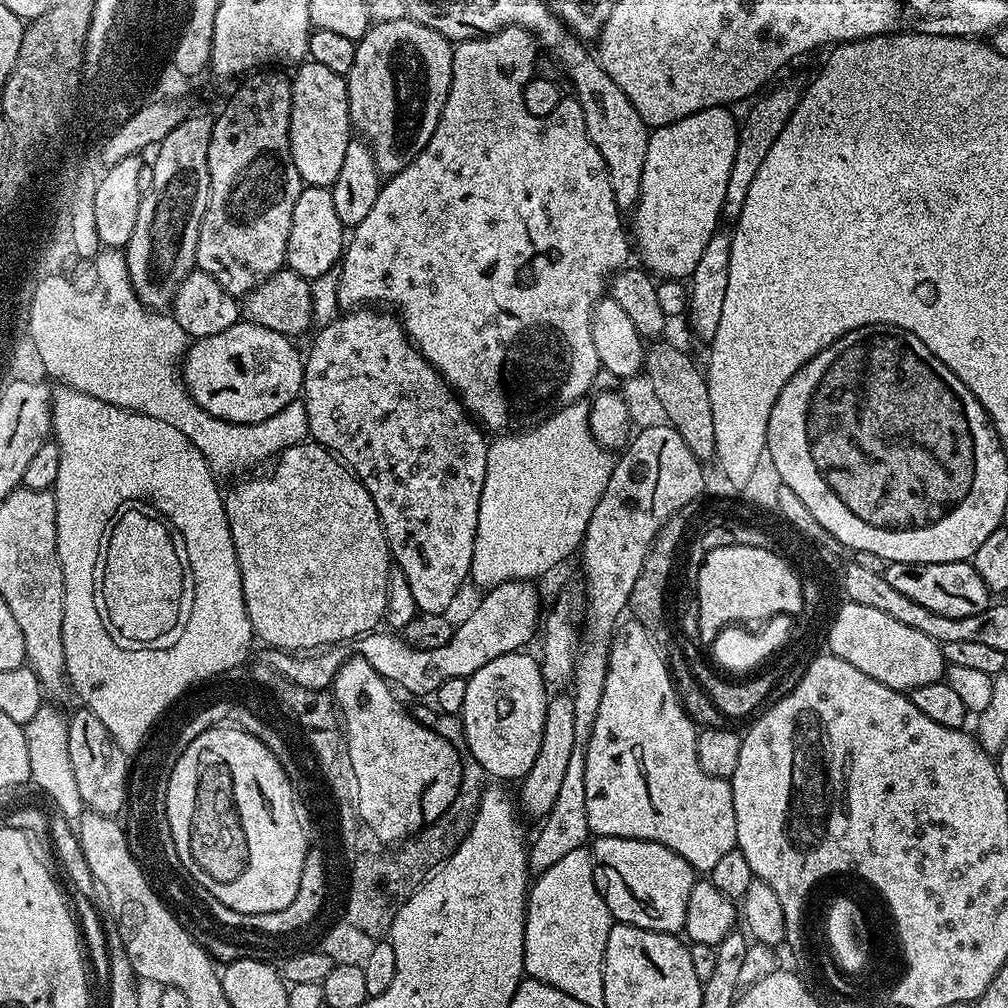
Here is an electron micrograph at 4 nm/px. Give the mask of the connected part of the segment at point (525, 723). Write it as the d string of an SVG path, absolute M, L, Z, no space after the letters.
M519 651L499 655L467 679L460 713L466 747L493 779L523 779L533 768L541 746L550 693L539 661L528 654Z

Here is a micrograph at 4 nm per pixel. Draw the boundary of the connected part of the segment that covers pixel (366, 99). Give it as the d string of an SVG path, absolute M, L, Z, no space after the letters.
M410 19L373 23L358 41L354 66L350 66L348 82L348 119L366 141L376 158L376 169L385 177L395 176L430 142L440 121L448 91L452 85L453 45L438 30L422 26Z

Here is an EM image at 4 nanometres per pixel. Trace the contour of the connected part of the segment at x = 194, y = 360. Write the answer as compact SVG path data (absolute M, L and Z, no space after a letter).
M241 319L222 334L189 343L182 361L184 384L194 402L214 418L235 424L266 422L304 391L302 352L292 344L289 337Z

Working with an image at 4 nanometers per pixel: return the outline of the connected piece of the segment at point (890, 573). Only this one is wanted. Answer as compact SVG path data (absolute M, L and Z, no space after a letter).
M942 562L941 564L893 564L885 567L882 575L890 586L913 599L919 605L932 610L934 614L948 615L950 618L966 618L989 608L990 593L986 582L970 562Z

